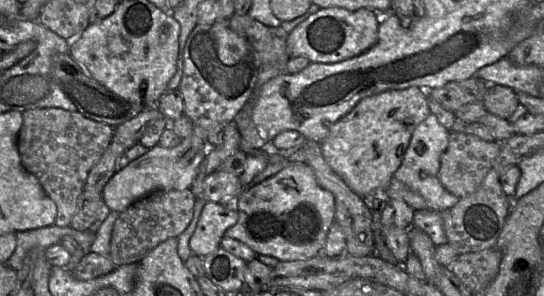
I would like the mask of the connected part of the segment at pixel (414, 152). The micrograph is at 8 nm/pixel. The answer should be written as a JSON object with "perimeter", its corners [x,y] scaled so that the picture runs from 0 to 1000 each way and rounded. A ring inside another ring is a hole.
{"perimeter":[[[790,385],[763,432],[737,557],[722,591],[726,605],[772,655],[783,676],[789,709],[803,716],[833,699],[846,676],[822,645],[805,601],[809,527],[824,497],[825,453],[827,443],[807,416],[801,392]]]}

